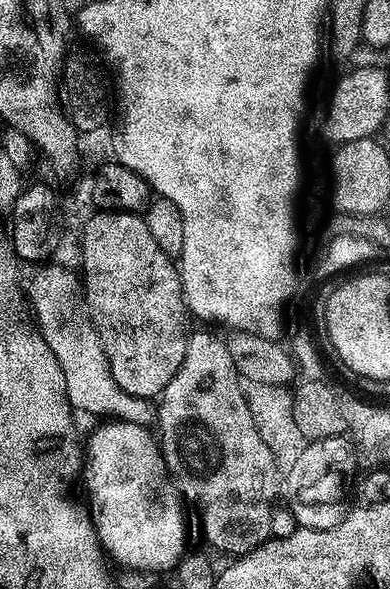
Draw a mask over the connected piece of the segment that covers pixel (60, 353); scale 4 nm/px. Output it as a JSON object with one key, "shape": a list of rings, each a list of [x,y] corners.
{"shape":[[[53,263],[39,266],[35,270],[38,272],[28,279],[28,303],[38,331],[44,337],[48,349],[52,349],[52,357],[56,357],[60,365],[60,373],[64,373],[64,389],[71,408],[78,413],[83,411],[86,415],[115,417],[141,427],[150,427],[156,419],[155,404],[149,399],[132,397],[132,393],[124,393],[124,389],[116,385],[108,357],[100,346],[94,322],[90,320],[86,292],[79,272],[75,268],[73,271],[70,267]]]}

